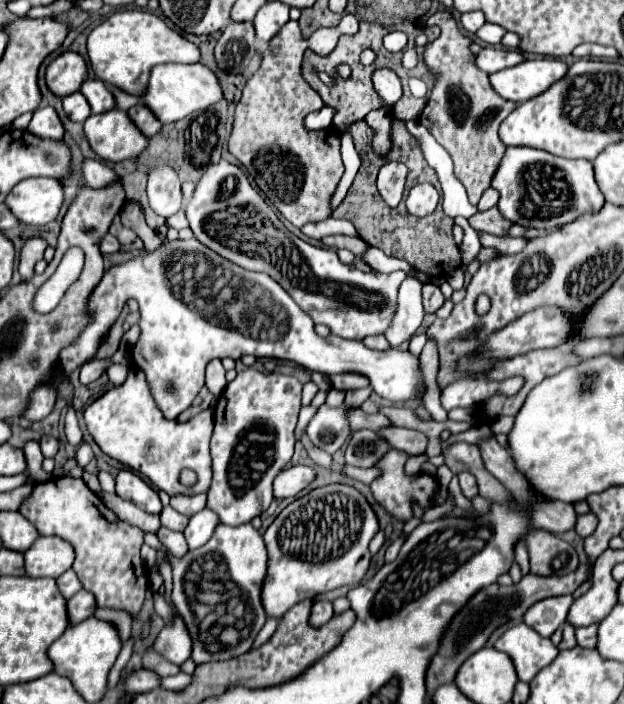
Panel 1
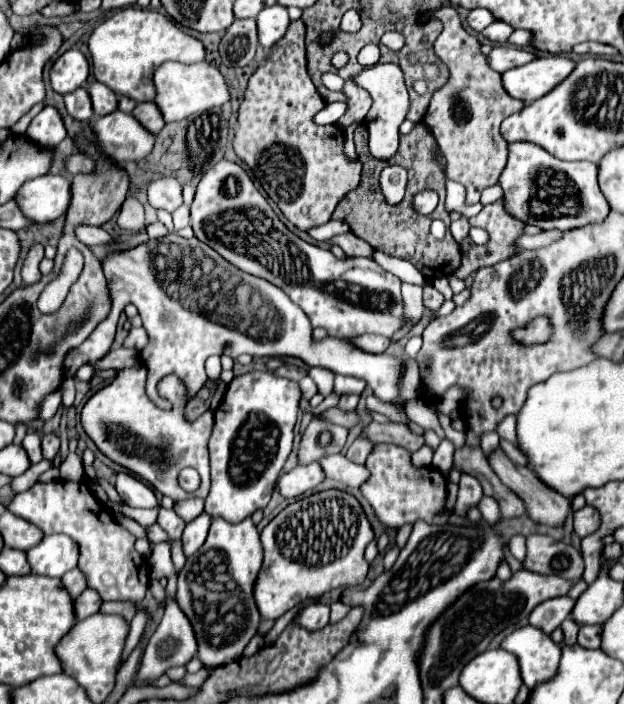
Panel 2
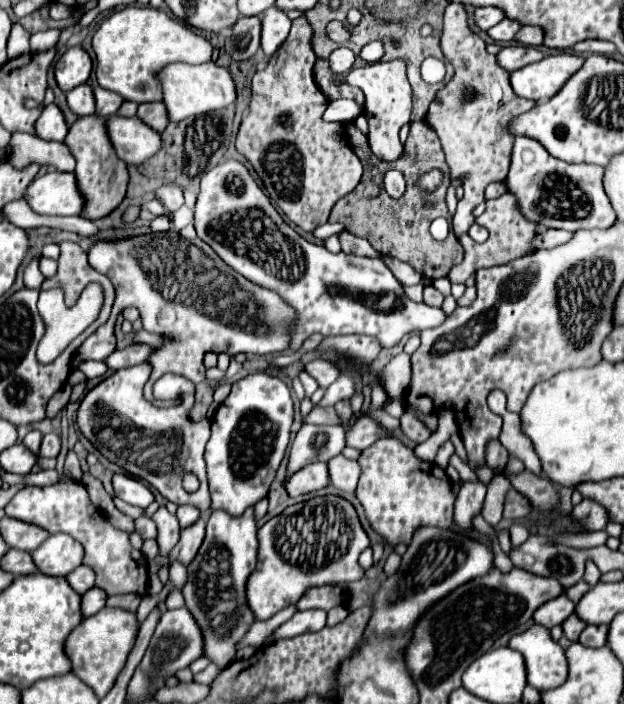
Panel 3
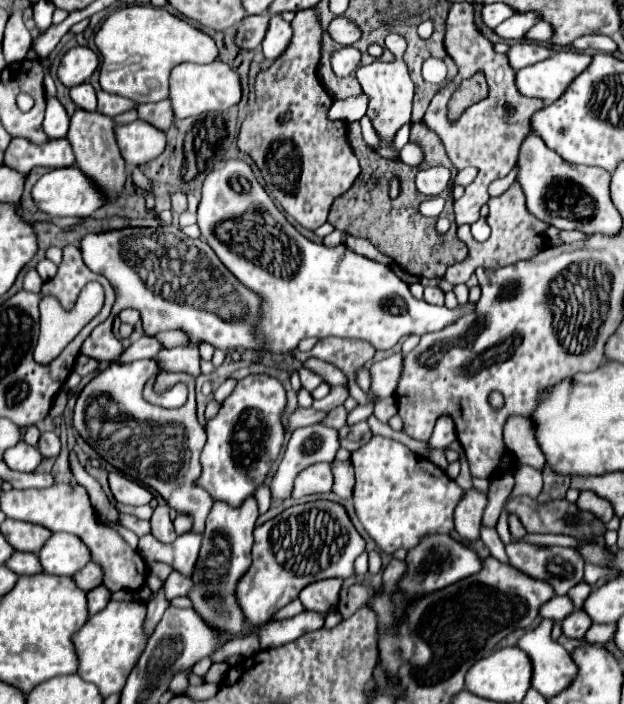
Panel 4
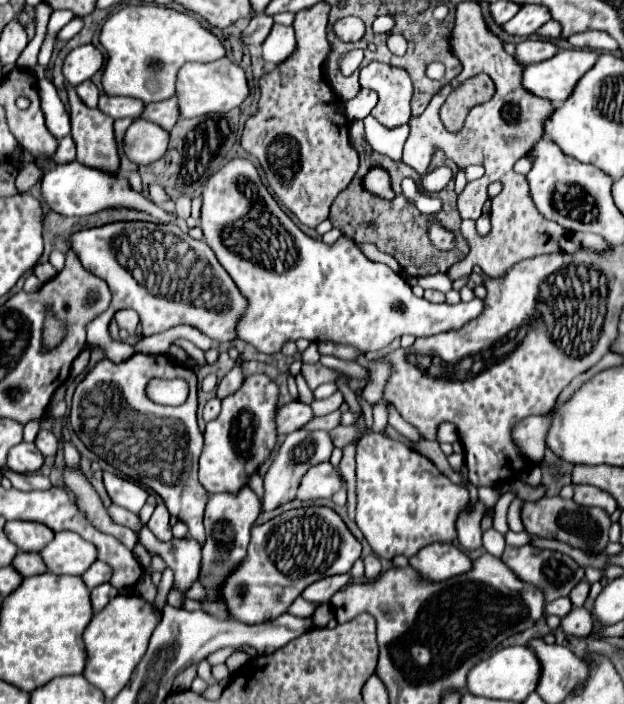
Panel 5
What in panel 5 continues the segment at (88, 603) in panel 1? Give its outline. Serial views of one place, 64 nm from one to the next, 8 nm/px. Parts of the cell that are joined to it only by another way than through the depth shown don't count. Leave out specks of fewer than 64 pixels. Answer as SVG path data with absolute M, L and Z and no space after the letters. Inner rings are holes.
M100 584L100 586L92 588L92 608L94 608L94 612L100 612L116 594L118 594L118 590L112 584Z

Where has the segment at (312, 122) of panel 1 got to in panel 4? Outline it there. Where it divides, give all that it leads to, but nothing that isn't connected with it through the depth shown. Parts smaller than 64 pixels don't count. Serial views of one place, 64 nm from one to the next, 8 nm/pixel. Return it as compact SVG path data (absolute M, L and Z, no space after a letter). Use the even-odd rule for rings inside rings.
M362 92L356 98L346 98L346 100L334 100L328 118L330 120L342 120L342 122L356 122L360 120L368 110L368 96Z

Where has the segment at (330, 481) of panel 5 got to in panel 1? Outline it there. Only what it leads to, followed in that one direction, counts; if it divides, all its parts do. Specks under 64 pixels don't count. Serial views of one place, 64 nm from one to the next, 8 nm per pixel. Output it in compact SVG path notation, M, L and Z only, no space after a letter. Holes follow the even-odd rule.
M292 466L282 470L274 480L274 496L290 498L308 488L316 478L316 470L312 466Z

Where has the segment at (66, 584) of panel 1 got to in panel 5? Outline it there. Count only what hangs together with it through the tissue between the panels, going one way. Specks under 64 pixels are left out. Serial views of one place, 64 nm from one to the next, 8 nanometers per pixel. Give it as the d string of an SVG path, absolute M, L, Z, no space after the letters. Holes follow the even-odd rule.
M98 560L96 564L92 564L92 568L88 568L88 572L84 572L82 580L88 588L94 588L94 586L100 586L100 584L108 582L110 578L112 578L112 568Z

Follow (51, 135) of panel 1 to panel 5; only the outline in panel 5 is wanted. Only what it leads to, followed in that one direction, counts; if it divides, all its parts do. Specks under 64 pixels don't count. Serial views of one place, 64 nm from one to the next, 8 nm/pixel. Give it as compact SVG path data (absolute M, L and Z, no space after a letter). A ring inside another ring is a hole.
M40 80L38 94L40 94L42 110L46 116L46 126L52 132L52 136L56 136L58 140L68 136L70 134L70 116L68 116L64 104L60 102L54 84L48 80Z

